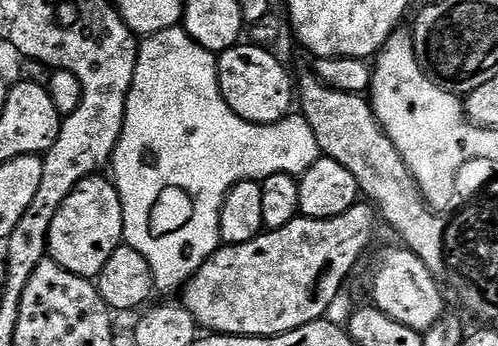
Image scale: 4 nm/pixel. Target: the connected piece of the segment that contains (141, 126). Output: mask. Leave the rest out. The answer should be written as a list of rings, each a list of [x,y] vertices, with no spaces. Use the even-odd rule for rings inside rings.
[[[175,26],[164,28],[159,32],[153,32],[150,36],[141,41],[138,50],[138,61],[134,71],[134,81],[130,87],[130,93],[126,99],[126,117],[122,133],[118,139],[118,145],[114,151],[112,161],[112,179],[114,185],[118,188],[120,202],[122,203],[122,213],[124,214],[124,226],[122,235],[125,243],[129,247],[136,249],[144,254],[144,258],[149,262],[151,270],[154,272],[154,283],[159,289],[175,288],[179,289],[185,285],[186,281],[198,271],[198,267],[209,258],[213,252],[218,251],[223,243],[222,227],[220,218],[222,217],[222,207],[226,201],[226,195],[230,193],[235,186],[242,180],[257,180],[259,182],[266,179],[267,176],[277,172],[286,172],[295,178],[301,177],[302,173],[307,172],[309,168],[320,158],[320,151],[317,146],[316,134],[313,128],[306,121],[302,114],[287,114],[282,119],[275,121],[274,124],[253,124],[252,122],[240,118],[228,106],[228,102],[222,96],[222,91],[218,85],[218,62],[215,53],[209,48],[199,44],[197,39],[185,27]]]

